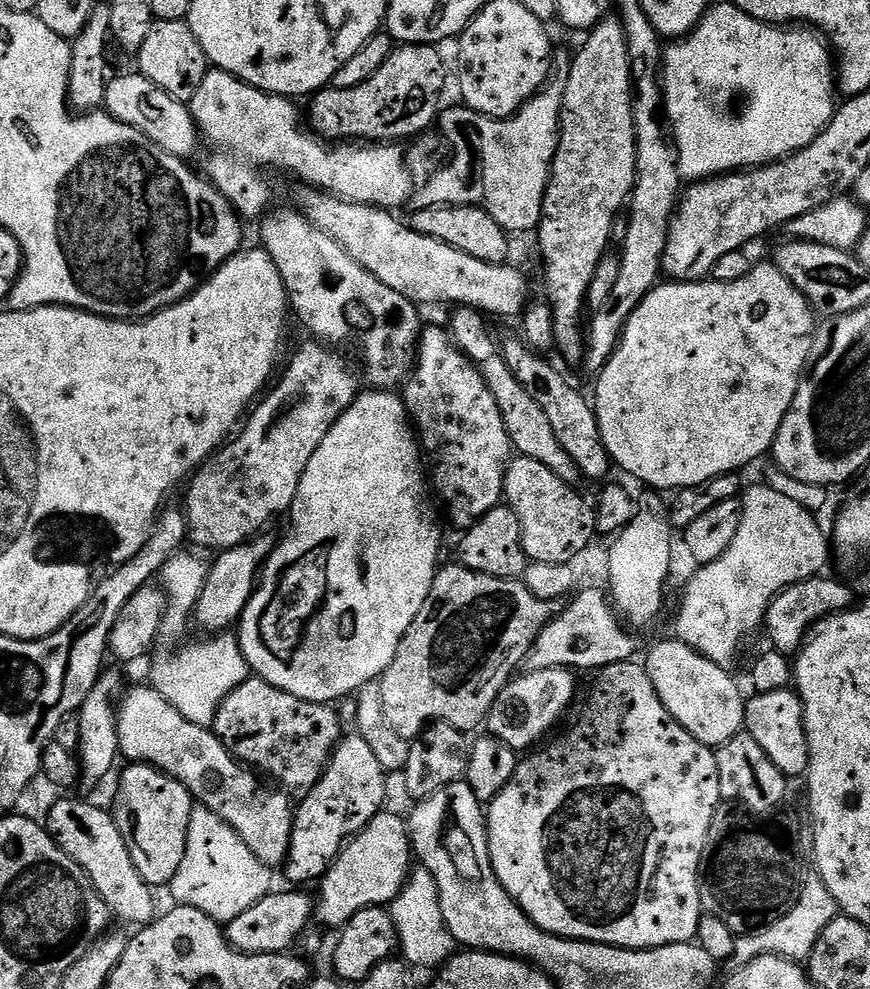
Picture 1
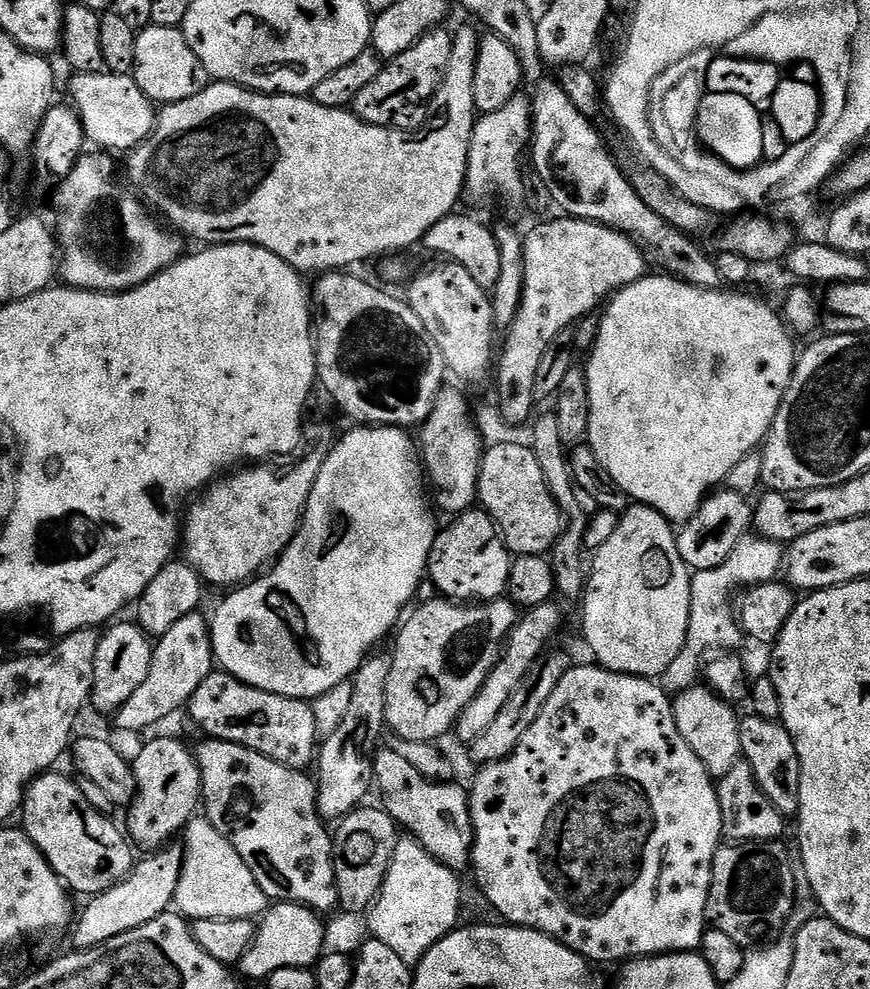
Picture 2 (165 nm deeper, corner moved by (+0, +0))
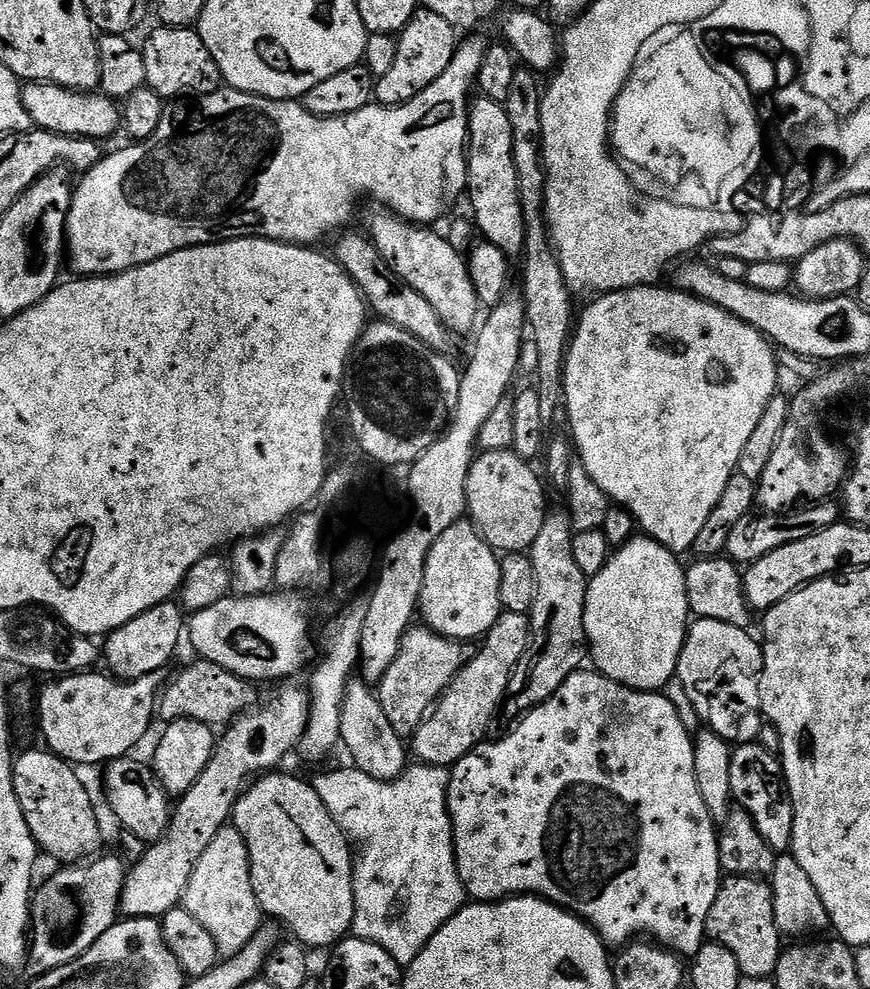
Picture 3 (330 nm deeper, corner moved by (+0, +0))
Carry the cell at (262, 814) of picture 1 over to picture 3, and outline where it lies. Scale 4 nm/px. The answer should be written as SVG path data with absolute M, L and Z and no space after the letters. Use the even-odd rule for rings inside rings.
M284 770L261 774L245 787L244 793L232 808L231 823L240 831L248 847L252 885L261 913L265 917L273 916L277 925L285 924L305 949L328 950L339 944L352 930L354 848L338 822L330 818L330 810L322 806L322 798L318 798L311 783L280 771Z

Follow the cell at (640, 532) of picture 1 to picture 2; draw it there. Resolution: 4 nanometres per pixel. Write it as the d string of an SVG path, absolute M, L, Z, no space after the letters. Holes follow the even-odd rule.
M632 504L621 515L613 537L595 551L592 574L588 576L582 596L582 628L595 661L601 667L614 673L657 679L663 677L681 652L689 630L692 572L682 561L676 537L671 521L652 507Z

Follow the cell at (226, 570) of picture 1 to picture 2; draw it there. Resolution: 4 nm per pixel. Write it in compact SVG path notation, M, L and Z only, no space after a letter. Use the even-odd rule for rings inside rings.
M199 611L186 614L182 622L174 622L166 634L155 641L152 650L152 661L150 662L150 674L146 674L146 682L130 694L130 698L120 707L119 712L115 713L114 720L124 732L140 732L143 728L152 728L155 724L163 722L167 716L172 716L176 711L187 709L190 698L202 682L214 671L214 657L212 654L212 630L207 619L200 617Z

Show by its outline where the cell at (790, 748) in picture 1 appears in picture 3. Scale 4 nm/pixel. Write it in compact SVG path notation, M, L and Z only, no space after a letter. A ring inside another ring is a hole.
M757 742L739 745L730 758L730 790L735 807L746 810L754 818L758 834L766 838L773 852L787 853L792 847L794 810L779 755L764 750Z

